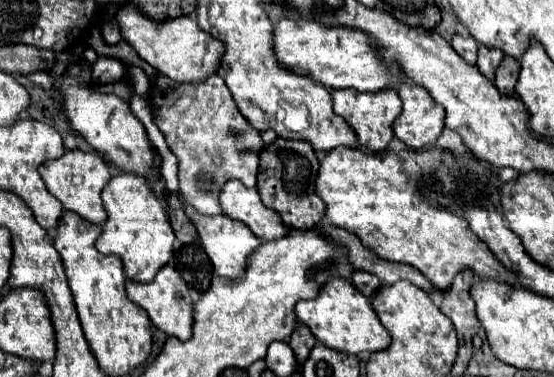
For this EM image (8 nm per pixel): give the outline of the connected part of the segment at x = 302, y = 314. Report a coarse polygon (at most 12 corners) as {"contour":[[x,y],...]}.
{"contour":[[331,279],[297,319],[329,349],[359,355],[391,343],[371,299]]}

